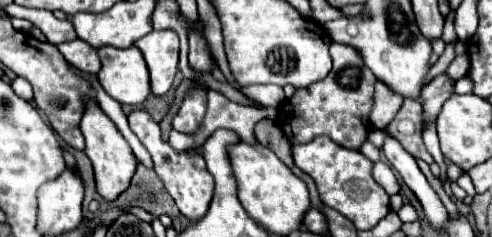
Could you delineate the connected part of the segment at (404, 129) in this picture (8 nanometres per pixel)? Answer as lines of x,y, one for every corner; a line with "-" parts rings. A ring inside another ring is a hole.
404,99
402,109
390,121
390,127
386,127
386,131
392,137
396,137
402,143
402,147
408,153
412,153
416,159
422,159
428,165
434,163
432,155
426,151
422,143
422,103
420,101

